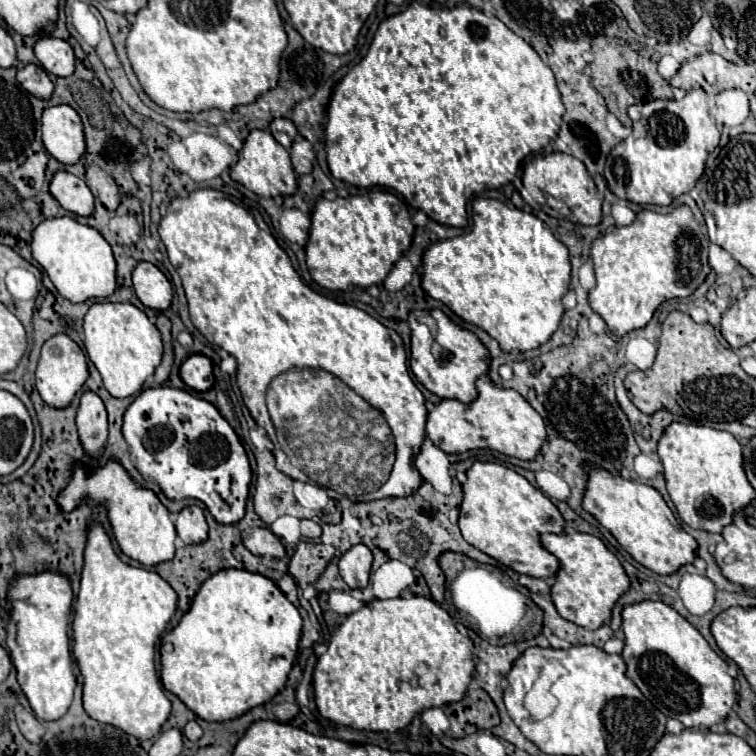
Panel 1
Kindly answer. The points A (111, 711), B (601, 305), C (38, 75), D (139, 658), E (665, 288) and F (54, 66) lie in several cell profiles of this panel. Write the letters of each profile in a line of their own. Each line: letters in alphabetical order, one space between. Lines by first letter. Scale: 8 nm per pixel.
A D
B E
C
F

